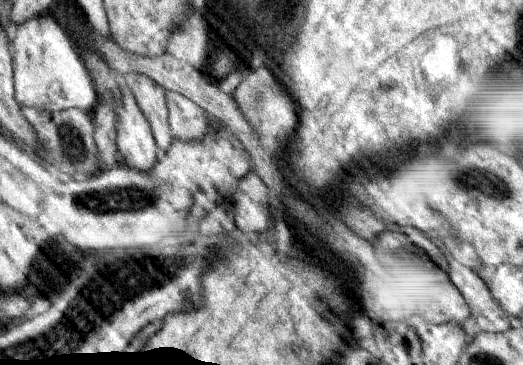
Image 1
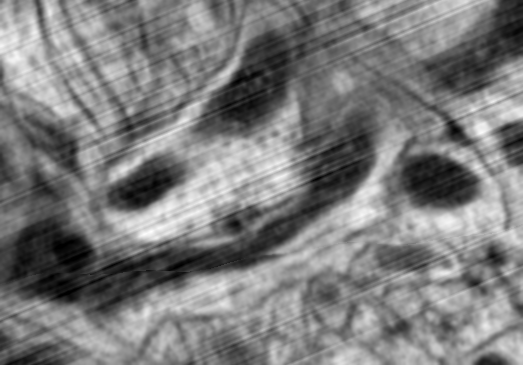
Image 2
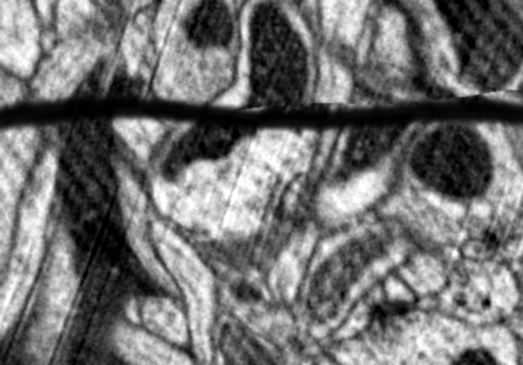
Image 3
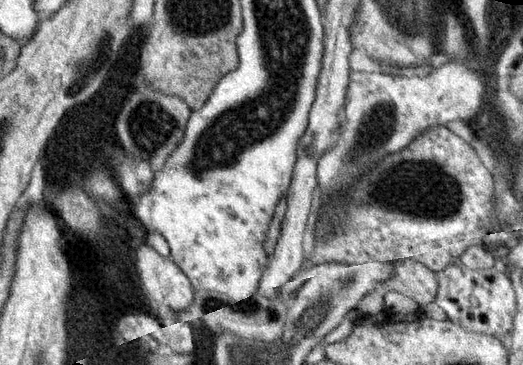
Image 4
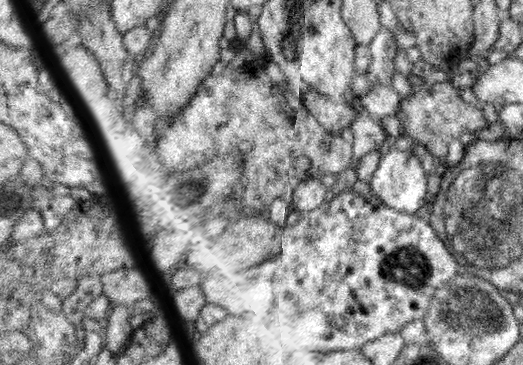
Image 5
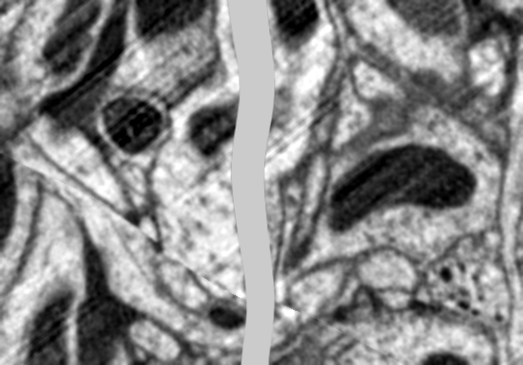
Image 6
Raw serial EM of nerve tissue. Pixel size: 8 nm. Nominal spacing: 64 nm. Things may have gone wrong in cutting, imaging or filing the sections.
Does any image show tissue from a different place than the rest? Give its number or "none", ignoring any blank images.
5

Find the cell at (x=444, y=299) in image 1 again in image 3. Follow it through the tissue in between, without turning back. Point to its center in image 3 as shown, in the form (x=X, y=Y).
(x=423, y=272)

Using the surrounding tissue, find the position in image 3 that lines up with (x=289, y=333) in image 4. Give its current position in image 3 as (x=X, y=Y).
(x=291, y=331)

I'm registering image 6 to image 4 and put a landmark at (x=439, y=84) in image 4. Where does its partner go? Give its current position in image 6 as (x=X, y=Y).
(x=454, y=71)

